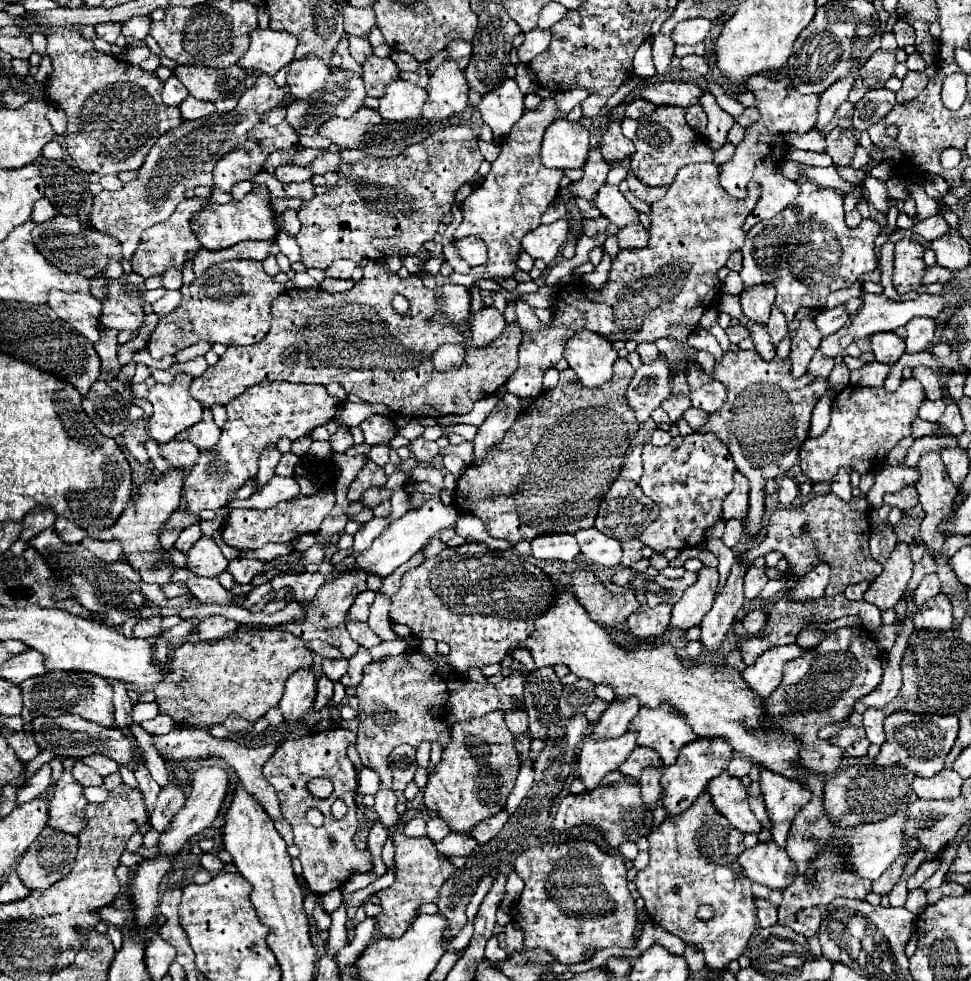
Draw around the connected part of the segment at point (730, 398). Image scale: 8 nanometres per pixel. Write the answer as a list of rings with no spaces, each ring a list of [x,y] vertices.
[[[741,349],[735,353],[727,351],[717,363],[713,377],[727,387],[727,399],[719,411],[711,413],[711,421],[703,427],[703,431],[713,431],[729,447],[737,471],[749,479],[751,507],[745,527],[749,537],[757,537],[763,519],[765,481],[783,475],[797,463],[799,449],[807,439],[811,411],[819,399],[819,393],[813,389],[819,389],[823,395],[829,381],[815,379],[811,375],[793,379],[789,359],[781,361],[775,357],[773,361],[763,361],[757,351]]]

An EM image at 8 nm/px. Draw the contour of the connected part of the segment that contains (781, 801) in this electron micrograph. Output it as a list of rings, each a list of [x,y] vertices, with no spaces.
[[[761,769],[761,791],[765,797],[765,807],[773,823],[773,841],[785,849],[791,823],[799,809],[811,801],[811,791],[805,789],[801,781],[783,777],[769,769]]]

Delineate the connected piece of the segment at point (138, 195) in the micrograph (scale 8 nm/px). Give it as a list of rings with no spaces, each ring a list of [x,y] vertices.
[[[265,73],[257,75],[253,87],[249,87],[239,99],[235,111],[231,113],[213,113],[211,117],[201,117],[199,121],[183,121],[179,127],[171,129],[151,147],[145,163],[139,169],[139,177],[125,183],[119,191],[101,191],[93,201],[91,221],[95,229],[115,237],[123,245],[123,257],[131,257],[141,239],[141,231],[167,221],[177,205],[183,201],[187,189],[195,189],[199,185],[213,185],[213,167],[215,163],[241,145],[245,135],[261,123],[263,113],[279,107],[283,101],[291,101],[291,91],[287,87],[279,87],[273,77]]]

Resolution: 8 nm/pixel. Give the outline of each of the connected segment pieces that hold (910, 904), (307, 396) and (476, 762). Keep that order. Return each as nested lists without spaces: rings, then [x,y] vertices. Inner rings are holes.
[[[919,887],[919,889],[911,889],[911,891],[909,891],[909,895],[907,895],[907,903],[905,903],[905,907],[907,907],[911,913],[919,915],[919,913],[927,907],[925,891],[923,891],[921,887]]]
[[[263,381],[247,389],[241,397],[235,397],[225,405],[227,421],[221,429],[219,443],[209,451],[201,451],[197,465],[183,483],[187,511],[199,515],[203,509],[217,511],[225,507],[235,491],[257,475],[257,461],[265,449],[273,447],[281,437],[295,441],[309,435],[315,427],[331,421],[339,405],[341,399],[331,397],[323,385],[299,385],[289,381]]]
[[[491,711],[479,719],[455,723],[453,741],[443,749],[441,763],[425,787],[425,807],[447,821],[451,831],[471,835],[471,827],[499,813],[515,785],[521,759],[513,747],[513,735],[503,723],[503,711]]]

